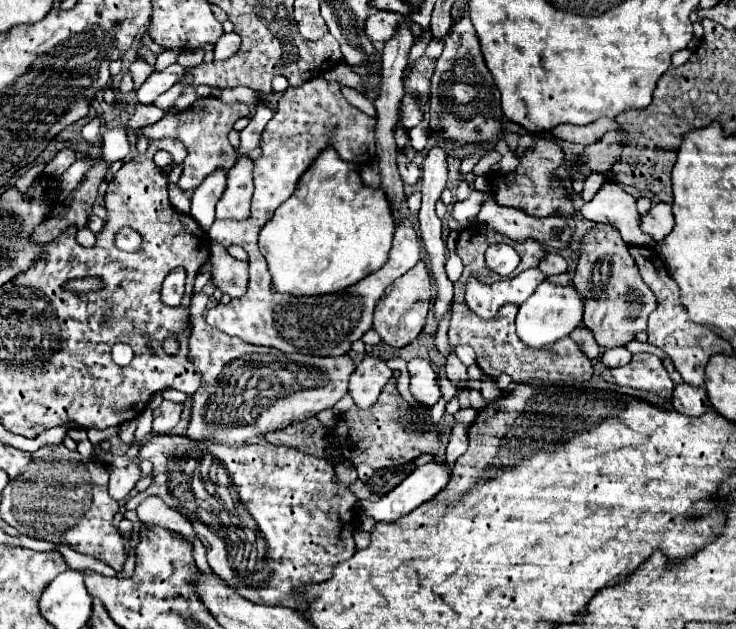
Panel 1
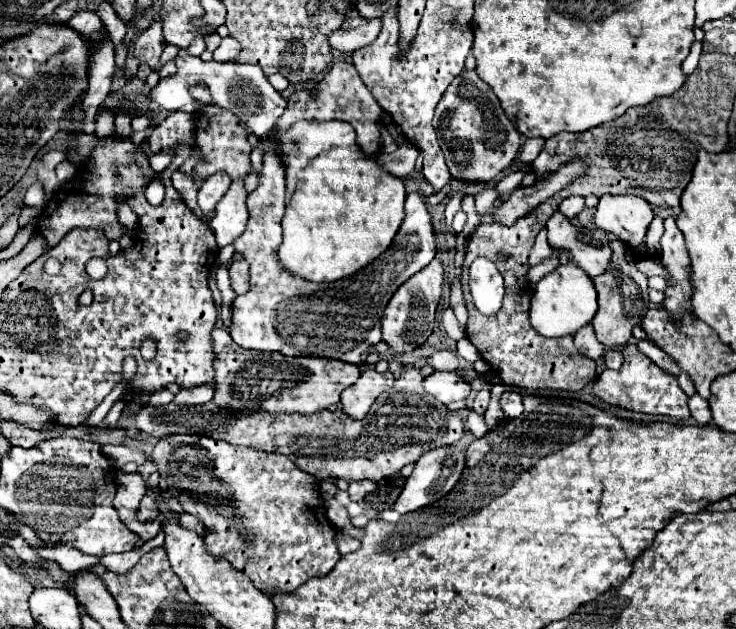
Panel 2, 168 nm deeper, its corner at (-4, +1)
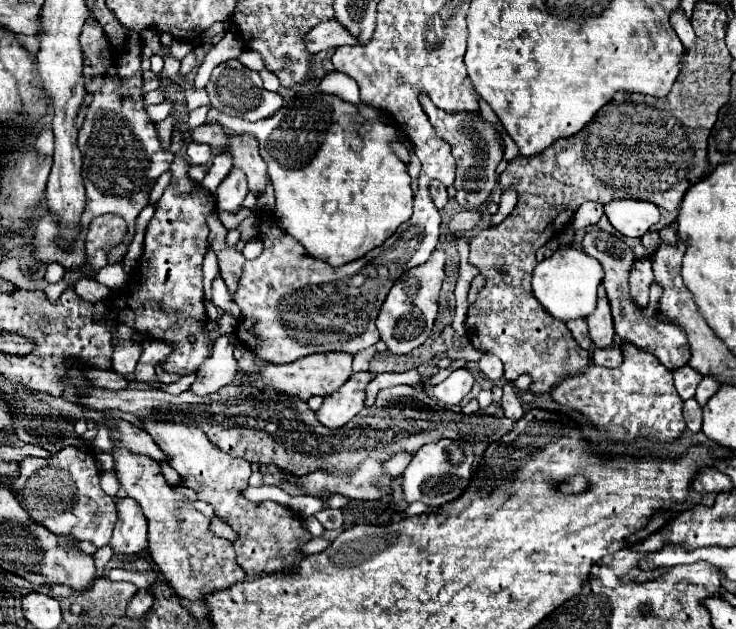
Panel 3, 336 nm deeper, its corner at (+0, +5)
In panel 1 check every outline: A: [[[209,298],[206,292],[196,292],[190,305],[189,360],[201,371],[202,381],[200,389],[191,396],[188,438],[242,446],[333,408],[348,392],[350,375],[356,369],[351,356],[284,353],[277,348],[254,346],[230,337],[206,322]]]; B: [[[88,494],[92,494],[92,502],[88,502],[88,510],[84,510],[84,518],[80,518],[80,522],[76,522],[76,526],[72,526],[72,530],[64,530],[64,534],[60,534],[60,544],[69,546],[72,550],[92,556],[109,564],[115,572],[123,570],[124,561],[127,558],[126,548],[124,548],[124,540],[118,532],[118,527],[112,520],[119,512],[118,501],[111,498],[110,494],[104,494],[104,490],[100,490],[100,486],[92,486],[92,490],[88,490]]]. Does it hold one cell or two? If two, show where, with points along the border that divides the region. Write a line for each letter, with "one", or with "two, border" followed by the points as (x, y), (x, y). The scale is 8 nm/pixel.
A: one
B: one

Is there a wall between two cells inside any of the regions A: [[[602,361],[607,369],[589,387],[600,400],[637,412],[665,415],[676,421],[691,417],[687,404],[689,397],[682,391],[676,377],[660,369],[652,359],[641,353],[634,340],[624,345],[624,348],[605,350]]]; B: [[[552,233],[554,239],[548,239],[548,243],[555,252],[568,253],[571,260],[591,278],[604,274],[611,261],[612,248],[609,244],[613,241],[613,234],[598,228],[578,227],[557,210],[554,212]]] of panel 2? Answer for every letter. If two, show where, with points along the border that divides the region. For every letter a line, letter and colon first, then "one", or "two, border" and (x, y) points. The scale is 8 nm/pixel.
A: two, border (620, 349), (622, 355), (620, 367), (616, 369), (607, 368)
B: one

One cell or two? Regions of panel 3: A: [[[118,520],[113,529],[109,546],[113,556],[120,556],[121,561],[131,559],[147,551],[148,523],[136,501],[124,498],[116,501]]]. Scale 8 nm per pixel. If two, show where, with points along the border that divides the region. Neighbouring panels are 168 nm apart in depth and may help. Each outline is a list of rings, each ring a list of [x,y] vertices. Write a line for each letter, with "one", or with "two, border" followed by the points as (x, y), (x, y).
A: one

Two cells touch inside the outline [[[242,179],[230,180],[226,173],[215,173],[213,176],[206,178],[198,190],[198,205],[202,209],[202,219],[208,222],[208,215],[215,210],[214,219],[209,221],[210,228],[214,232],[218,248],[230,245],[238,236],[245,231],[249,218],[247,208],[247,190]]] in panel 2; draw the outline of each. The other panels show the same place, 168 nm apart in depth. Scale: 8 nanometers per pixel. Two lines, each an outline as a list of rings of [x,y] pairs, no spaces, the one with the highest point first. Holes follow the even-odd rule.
[[[215,173],[213,176],[206,178],[198,190],[198,205],[202,209],[202,219],[208,222],[208,215],[212,213],[216,204],[222,200],[232,184],[232,180],[226,173]]]
[[[233,179],[227,193],[216,204],[214,219],[209,221],[219,249],[233,243],[245,231],[249,211],[244,187],[242,179]]]

